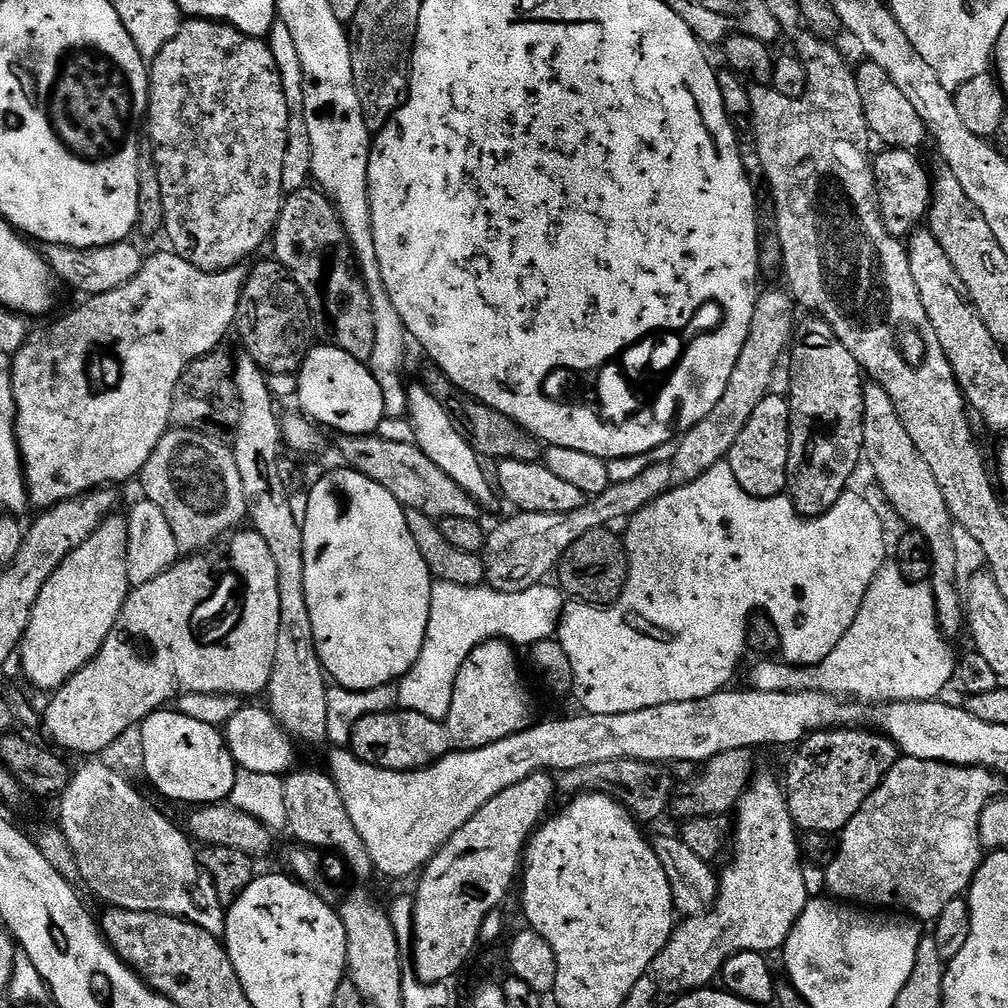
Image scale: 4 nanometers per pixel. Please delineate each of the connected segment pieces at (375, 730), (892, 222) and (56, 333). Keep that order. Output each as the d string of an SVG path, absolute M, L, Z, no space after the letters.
M488 640L485 644L478 645L466 658L466 662L462 662L462 670L458 670L458 678L454 682L454 698L444 721L431 720L426 714L403 710L370 714L362 718L358 726L354 726L351 752L370 766L395 772L415 772L417 768L428 768L452 752L469 752L475 748L490 746L502 738L510 738L532 727L532 700L528 697L528 688L524 685L523 674L520 673L516 652L517 649L507 640Z
M885 147L883 151L880 157L872 160L880 217L891 236L907 238L925 223L928 207L932 204L932 178L915 151L890 147Z
M171 250L156 252L145 259L138 274L134 274L126 286L118 286L118 290L110 290L106 294L88 296L85 304L74 309L69 316L54 321L41 332L33 331L29 335L28 341L14 353L11 361L12 393L16 403L16 445L20 447L20 462L24 465L24 481L28 483L28 498L33 509L52 508L58 502L83 496L85 492L93 492L96 488L121 486L127 480L135 481L139 477L150 454L154 454L154 446L158 446L165 432L169 431L172 395L178 386L178 378L182 378L182 374L198 358L217 351L223 345L220 343L223 342L224 335L233 331L245 275L245 269L240 266L228 268L224 272L200 272Z

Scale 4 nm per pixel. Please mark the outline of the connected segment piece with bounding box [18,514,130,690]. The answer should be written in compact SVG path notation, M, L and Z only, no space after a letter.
M120 514L107 516L98 530L94 530L94 534L90 534L90 538L86 538L86 542L82 542L82 546L78 546L78 550L74 550L58 570L54 570L54 574L50 574L50 582L46 582L46 586L42 586L42 594L38 594L38 602L18 649L24 680L28 679L36 688L61 688L75 672L86 667L100 653L108 635L116 631L120 611L130 591L126 578L127 545L127 519Z

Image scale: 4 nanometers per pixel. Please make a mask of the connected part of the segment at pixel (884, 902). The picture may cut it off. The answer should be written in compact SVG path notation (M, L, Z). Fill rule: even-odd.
M909 756L897 760L896 765L884 775L882 782L874 790L874 794L870 794L870 798L866 798L866 802L858 810L858 814L854 814L854 818L850 818L850 822L845 826L843 832L839 833L840 852L826 870L827 891L833 897L844 902L851 902L856 906L867 906L872 910L901 908L904 911L901 913L907 914L917 921L925 922L924 920L928 920L928 922L935 922L938 914L942 914L942 910L946 910L946 906L950 902L961 899L972 887L972 880L976 877L976 871L980 869L980 861L986 855L985 849L981 847L979 840L979 816L986 810L988 803L1005 795L1004 784L1006 784L1005 777L991 772L989 768L963 768L957 764L943 764L933 760L910 758Z

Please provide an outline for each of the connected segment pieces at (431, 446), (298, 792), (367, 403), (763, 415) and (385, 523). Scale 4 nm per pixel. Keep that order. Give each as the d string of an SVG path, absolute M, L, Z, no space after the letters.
M416 382L416 385L413 383L408 389L406 419L412 424L414 438L422 454L426 454L426 458L430 458L434 466L446 470L446 474L450 474L450 478L454 478L454 482L458 482L458 486L466 490L466 494L473 496L477 504L487 506L492 500L492 492L494 496L494 484L489 473L488 476L484 473L485 465L481 457L476 455L470 442L466 442L466 438L462 438L462 434L454 430L454 422L450 422L450 414L442 410L442 402L438 402L438 398L434 398L434 394L430 394L430 390L426 390L423 383Z
M300 768L287 773L283 777L286 790L286 818L288 819L287 831L292 832L293 841L307 846L313 850L329 848L337 852L348 863L348 868L364 880L368 875L373 875L372 859L366 854L366 845L358 830L354 830L354 822L350 822L350 814L346 814L346 804L342 802L342 794L332 781L327 771L319 772L316 768Z
M327 342L321 344L321 348L316 346L309 351L308 357L304 360L304 365L300 367L298 373L295 399L300 400L299 411L317 425L323 426L325 429L333 428L340 436L371 436L379 433L380 424L386 417L382 406L382 390L378 386L378 381L374 379L372 369L365 361L350 358L350 354L346 354L346 350L333 348Z
M770 394L758 402L750 422L738 434L734 446L730 446L726 463L734 474L738 486L746 494L765 500L781 495L787 486L787 458L790 453L790 406L783 395Z
M340 466L337 472L328 472L307 493L308 509L302 512L302 527L304 529L304 561L306 562L306 606L310 606L310 626L314 630L314 646L324 667L327 679L337 688L365 692L374 690L383 684L399 681L418 662L418 654L422 654L422 642L426 638L426 626L430 622L430 598L434 577L426 566L422 554L418 554L418 546L410 535L410 526L406 526L406 509L399 504L378 482L358 474L354 469Z

